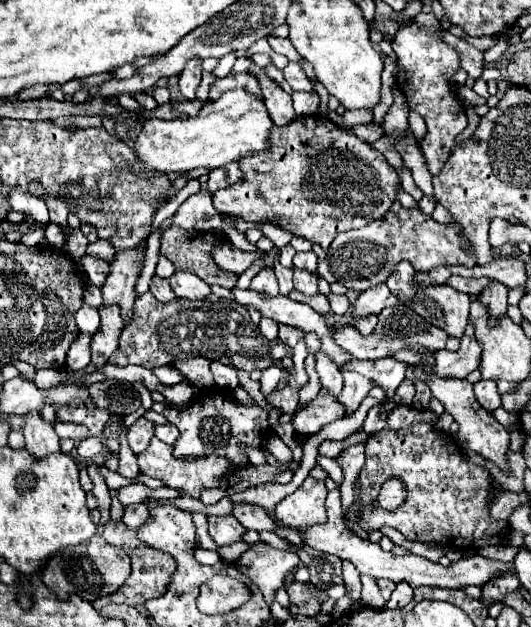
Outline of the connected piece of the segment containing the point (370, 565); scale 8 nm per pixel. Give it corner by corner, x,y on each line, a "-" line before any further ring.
339,489
329,491
327,495
327,523
323,525
311,525
307,529
297,529
299,537
303,541
303,545
321,551
321,553
333,553
341,559
351,561
359,573
369,575
369,577
383,577
389,579
393,583
409,583
411,587
421,587
421,585
429,585
429,587
443,587
443,589
461,589
461,587
483,587
487,581
491,581
497,575
511,575
515,573
515,565
513,563
503,563
503,561
493,561
481,555
471,555
471,557
463,557
457,563
451,563
449,567
443,567
441,563
433,563
425,557
417,557
417,555
403,555
403,557
395,557
393,553
387,553
379,547
379,543
371,543
369,539
361,539
357,533
353,533
343,519
343,509
341,509
341,493

